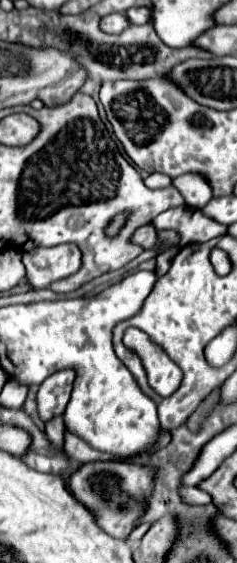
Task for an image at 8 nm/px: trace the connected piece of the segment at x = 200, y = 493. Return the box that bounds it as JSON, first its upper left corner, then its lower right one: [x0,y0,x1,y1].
[181,487,211,505]

